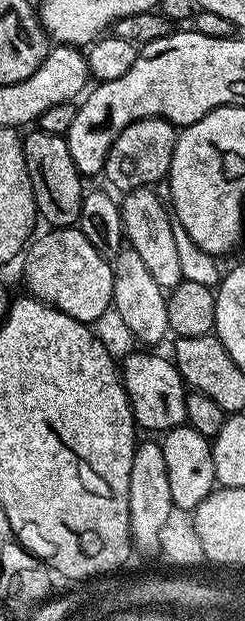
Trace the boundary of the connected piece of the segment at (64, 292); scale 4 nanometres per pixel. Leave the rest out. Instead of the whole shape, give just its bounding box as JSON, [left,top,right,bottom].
[22,226,115,325]

